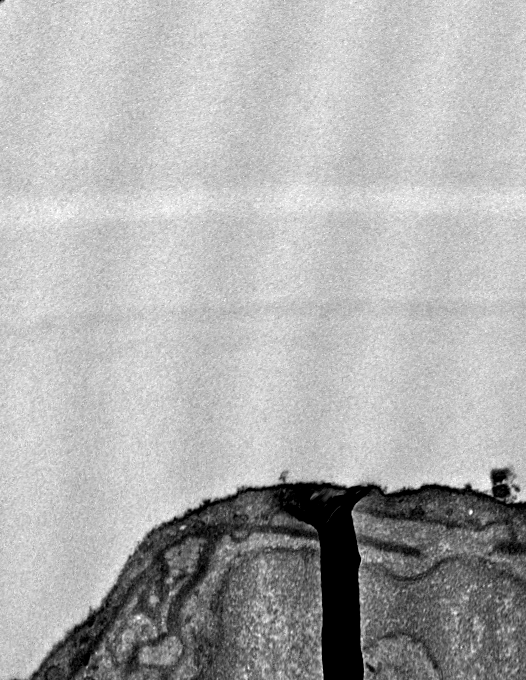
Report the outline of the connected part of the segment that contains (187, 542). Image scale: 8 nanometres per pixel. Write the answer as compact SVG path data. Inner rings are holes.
M193 535L183 539L166 551L166 587L174 585L178 579L191 574L195 570L200 551L208 544L208 541L209 539Z

